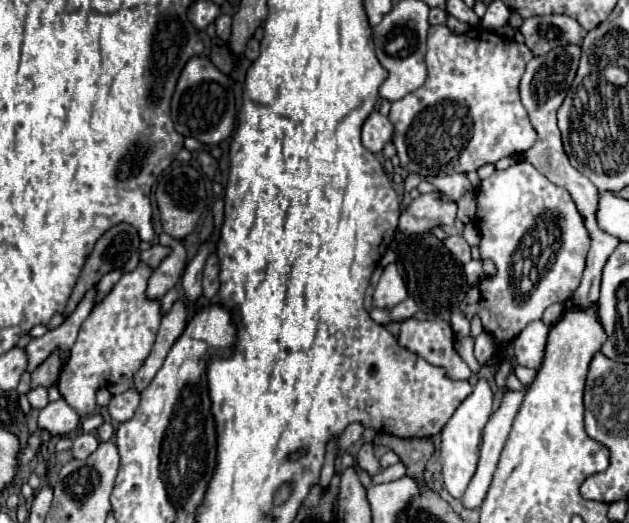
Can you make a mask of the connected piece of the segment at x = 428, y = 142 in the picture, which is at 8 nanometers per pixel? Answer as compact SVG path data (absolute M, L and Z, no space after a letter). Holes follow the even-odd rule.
M432 25L426 49L428 79L420 89L394 101L390 109L390 123L394 125L392 141L400 157L400 167L418 175L452 175L452 169L454 173L470 173L502 157L528 151L528 147L536 143L536 131L520 103L518 83L532 57L532 51L524 43L516 43L514 39L500 37L486 29L470 29L464 35L456 35L446 25ZM468 145L470 157L464 157Z

